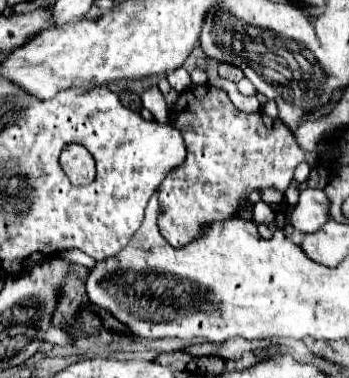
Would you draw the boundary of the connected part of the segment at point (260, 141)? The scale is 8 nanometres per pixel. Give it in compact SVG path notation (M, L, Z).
M209 80L207 84L193 86L189 90L183 90L177 98L177 102L169 108L169 120L173 128L177 128L185 140L187 146L187 158L181 166L175 166L169 170L169 176L161 182L157 188L159 192L159 206L161 214L157 218L157 226L161 236L171 244L171 246L183 246L191 242L195 236L199 236L201 224L213 222L213 220L227 220L237 214L239 202L247 200L247 196L255 190L263 192L267 188L275 188L277 192L287 192L291 180L293 180L293 170L301 164L307 162L311 168L317 166L317 152L307 152L303 150L295 134L281 122L273 120L265 114L247 114L237 110L227 92L223 90L221 84L215 80Z

